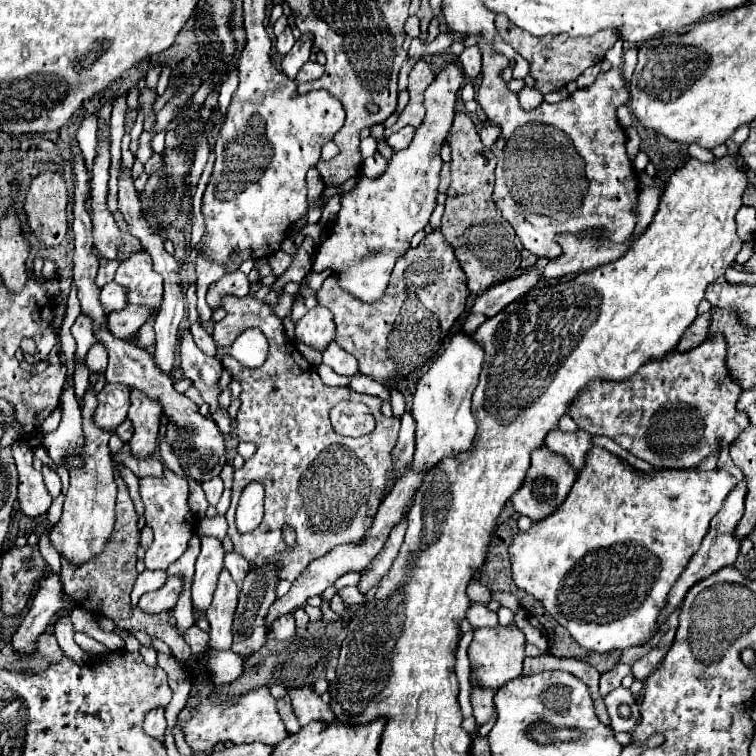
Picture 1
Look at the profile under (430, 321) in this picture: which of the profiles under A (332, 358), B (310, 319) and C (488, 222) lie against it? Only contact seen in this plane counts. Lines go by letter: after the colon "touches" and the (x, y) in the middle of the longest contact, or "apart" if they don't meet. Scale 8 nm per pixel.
A: touches (350, 354)
B: touches (332, 319)
C: touches (456, 259)

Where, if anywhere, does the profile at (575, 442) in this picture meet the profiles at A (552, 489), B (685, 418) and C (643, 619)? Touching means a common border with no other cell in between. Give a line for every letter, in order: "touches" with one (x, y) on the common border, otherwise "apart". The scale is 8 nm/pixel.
A: touches (563, 457)
B: touches (585, 431)
C: touches (584, 458)

